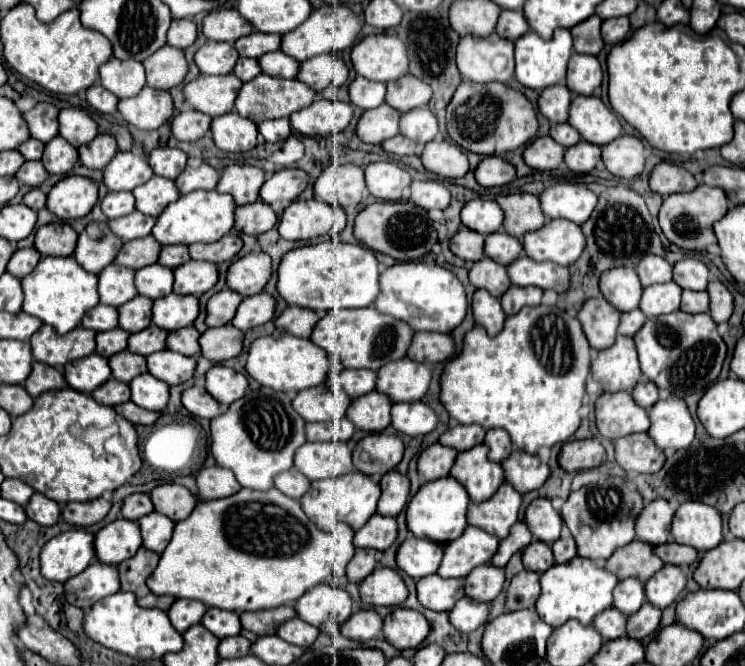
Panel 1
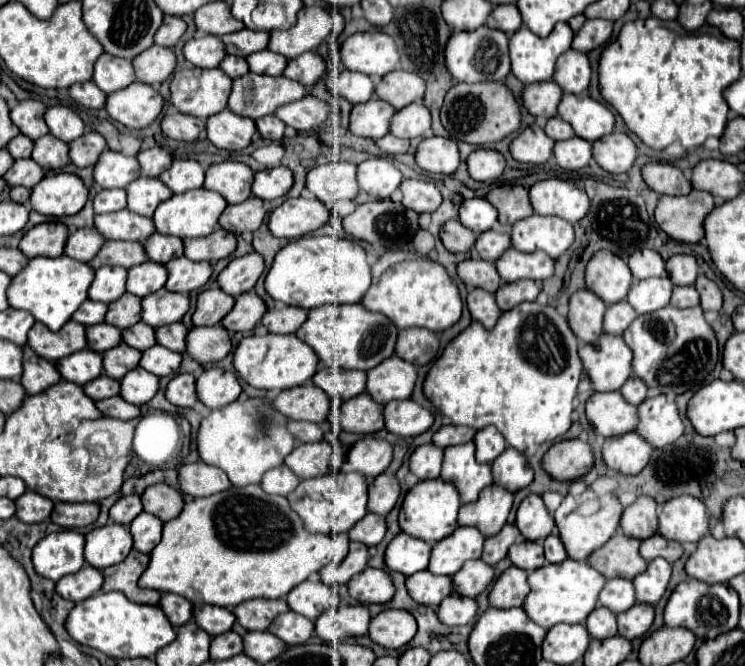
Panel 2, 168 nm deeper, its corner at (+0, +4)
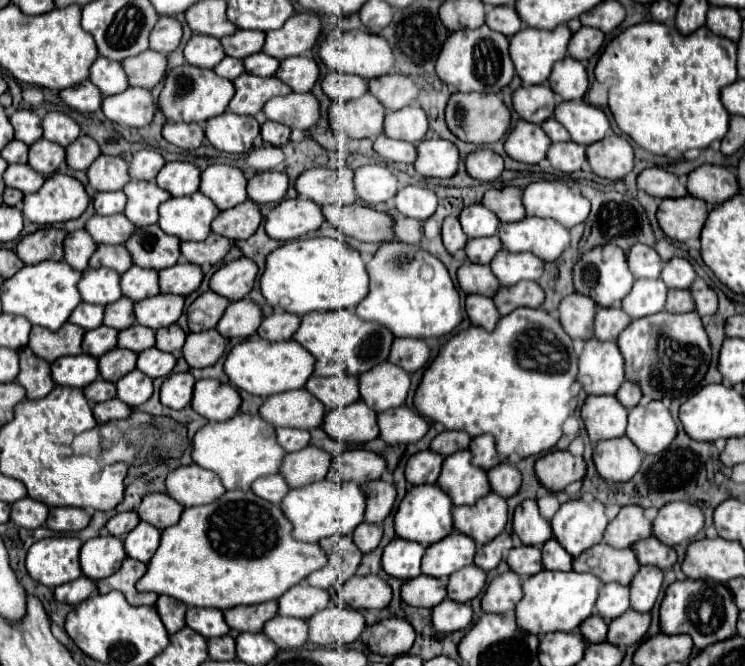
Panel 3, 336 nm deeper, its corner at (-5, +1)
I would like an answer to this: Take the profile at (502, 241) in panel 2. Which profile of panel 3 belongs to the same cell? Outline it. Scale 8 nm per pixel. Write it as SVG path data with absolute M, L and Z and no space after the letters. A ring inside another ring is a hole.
M490 236L490 238L472 238L466 242L466 256L470 262L476 264L490 264L490 260L494 258L494 254L502 248L502 242L498 236Z

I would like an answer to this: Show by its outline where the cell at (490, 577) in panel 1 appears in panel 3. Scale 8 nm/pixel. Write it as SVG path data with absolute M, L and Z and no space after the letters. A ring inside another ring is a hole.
M470 564L468 568L462 568L448 578L448 584L446 584L448 598L454 602L468 602L480 594L480 590L484 588L484 582L486 582L486 572Z

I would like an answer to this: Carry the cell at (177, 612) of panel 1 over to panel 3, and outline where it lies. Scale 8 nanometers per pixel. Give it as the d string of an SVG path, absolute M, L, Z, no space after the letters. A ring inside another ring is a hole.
M158 596L156 606L154 606L162 618L162 624L168 634L178 632L180 628L186 626L184 616L186 616L186 606L180 600L174 600L170 596Z

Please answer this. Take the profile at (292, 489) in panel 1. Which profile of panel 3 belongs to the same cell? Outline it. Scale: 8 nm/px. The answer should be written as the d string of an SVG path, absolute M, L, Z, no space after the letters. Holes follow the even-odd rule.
M272 474L272 476L264 476L264 478L258 478L254 484L252 484L252 490L258 498L262 500L270 500L274 504L280 504L282 502L282 496L286 496L286 492L290 490L286 480L282 480L280 474Z

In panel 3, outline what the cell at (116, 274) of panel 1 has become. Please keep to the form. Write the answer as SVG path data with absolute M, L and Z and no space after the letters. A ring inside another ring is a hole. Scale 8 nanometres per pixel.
M90 268L82 274L82 280L78 282L78 290L84 302L90 304L112 304L118 298L122 298L120 292L120 274L110 268Z

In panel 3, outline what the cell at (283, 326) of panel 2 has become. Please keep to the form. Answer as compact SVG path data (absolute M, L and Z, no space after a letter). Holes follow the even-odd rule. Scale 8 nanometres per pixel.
M276 312L262 320L256 334L272 342L282 342L282 340L290 340L292 334L298 330L298 326L300 326L300 318L296 314Z

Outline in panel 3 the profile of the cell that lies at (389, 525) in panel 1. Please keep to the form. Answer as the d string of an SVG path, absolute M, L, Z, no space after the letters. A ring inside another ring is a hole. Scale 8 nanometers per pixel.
M358 524L358 528L352 532L352 538L354 538L354 544L360 548L360 552L370 552L374 550L378 544L380 544L380 538L382 538L382 528L378 524Z

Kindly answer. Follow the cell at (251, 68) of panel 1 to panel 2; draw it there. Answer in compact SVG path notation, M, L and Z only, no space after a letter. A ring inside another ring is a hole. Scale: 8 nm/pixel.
M227 55L227 57L221 61L219 67L221 67L231 79L237 79L237 77L249 73L247 61L245 61L243 57L237 57L237 55Z

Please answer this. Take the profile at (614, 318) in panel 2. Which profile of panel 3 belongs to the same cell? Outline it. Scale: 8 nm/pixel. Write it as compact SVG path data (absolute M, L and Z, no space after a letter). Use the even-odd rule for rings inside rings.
M618 306L598 308L594 316L594 338L614 342L618 334L632 322L632 318Z

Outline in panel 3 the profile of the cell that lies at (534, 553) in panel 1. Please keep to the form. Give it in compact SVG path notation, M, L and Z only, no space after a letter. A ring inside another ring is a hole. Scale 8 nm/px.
M536 546L512 548L506 562L508 562L510 570L522 578L534 576L536 572L542 570L542 554L540 554L540 548L536 548Z

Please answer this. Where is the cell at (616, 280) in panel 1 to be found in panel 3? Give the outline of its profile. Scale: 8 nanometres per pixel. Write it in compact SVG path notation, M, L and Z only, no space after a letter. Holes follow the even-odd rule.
M614 244L598 246L598 248L592 248L592 252L582 254L572 268L572 280L574 280L574 288L578 294L590 296L596 304L606 306L606 308L618 304L630 292L634 284L634 276L628 270L626 254Z

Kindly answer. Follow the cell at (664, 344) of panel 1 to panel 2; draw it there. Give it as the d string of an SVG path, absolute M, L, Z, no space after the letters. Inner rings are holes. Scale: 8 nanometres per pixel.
M663 307L653 313L639 315L625 329L623 339L633 351L633 373L649 387L657 387L665 395L681 395L685 391L701 389L707 375L719 361L717 337L705 321L701 307Z

